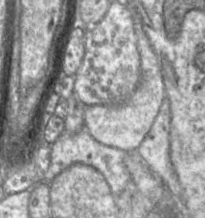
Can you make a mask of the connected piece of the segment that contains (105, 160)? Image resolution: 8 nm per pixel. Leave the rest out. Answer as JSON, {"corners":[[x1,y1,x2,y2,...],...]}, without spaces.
{"corners":[[85,125,79,132,74,134,63,132,51,145,50,165,44,182,50,183,58,174,72,164,82,163,92,166,102,173,113,195,116,196,131,182,130,174,124,165,124,157,126,154,126,151,104,145,95,140]]}

